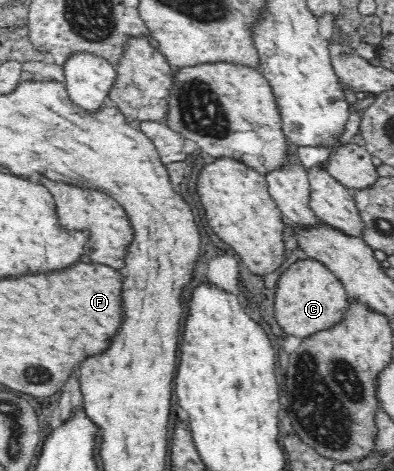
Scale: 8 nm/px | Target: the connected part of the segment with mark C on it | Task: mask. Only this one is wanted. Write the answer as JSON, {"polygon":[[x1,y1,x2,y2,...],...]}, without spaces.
{"polygon":[[303,256,280,274,274,297,274,312,278,324,286,334,305,339,341,321,349,300,343,282,326,265]]}

